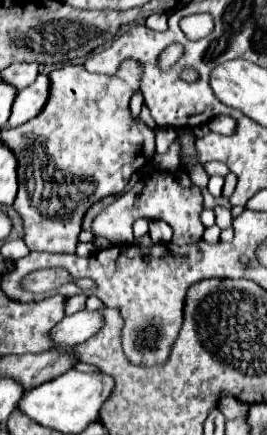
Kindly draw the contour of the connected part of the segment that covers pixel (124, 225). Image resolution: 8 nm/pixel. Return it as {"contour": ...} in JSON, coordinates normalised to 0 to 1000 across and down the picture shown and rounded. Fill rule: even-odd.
{"contour":[[[592,391],[584,400],[532,400],[494,437],[442,451],[412,474],[397,474],[345,510],[345,538],[390,543],[427,561],[494,561],[494,515],[517,501],[614,506],[644,520],[644,561],[742,561],[757,552],[768,522],[749,510],[757,487],[757,441],[734,428],[689,432],[644,395]]]}

